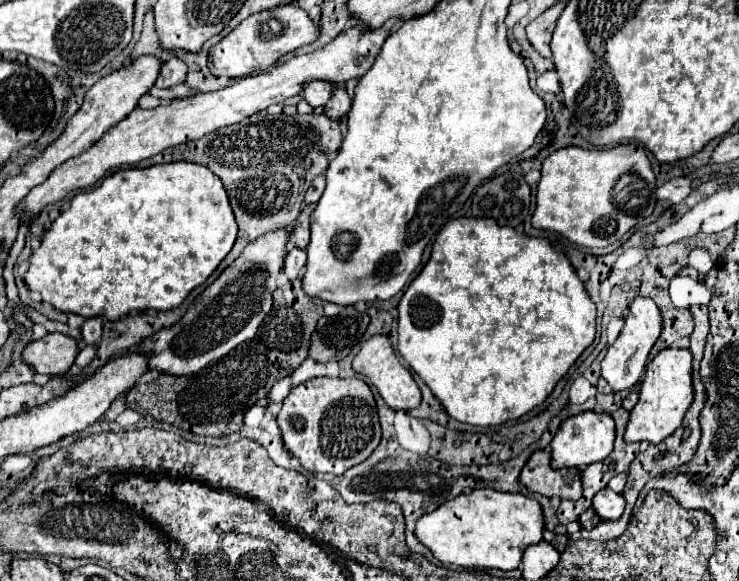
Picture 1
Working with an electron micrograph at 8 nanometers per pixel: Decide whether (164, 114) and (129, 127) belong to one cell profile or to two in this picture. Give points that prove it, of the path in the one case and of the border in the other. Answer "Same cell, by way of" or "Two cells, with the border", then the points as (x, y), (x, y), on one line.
Same cell, by way of (146, 125)

